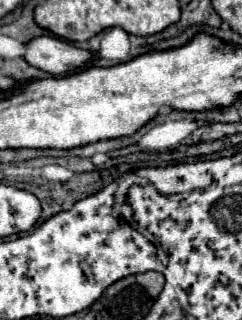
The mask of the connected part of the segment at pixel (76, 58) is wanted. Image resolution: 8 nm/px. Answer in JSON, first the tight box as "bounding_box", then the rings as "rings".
{"bounding_box":[24,36,92,76],"rings":[[[40,36],[26,44],[28,56],[24,56],[32,66],[48,72],[50,76],[64,76],[92,60],[92,52],[76,48],[54,36]]]}

